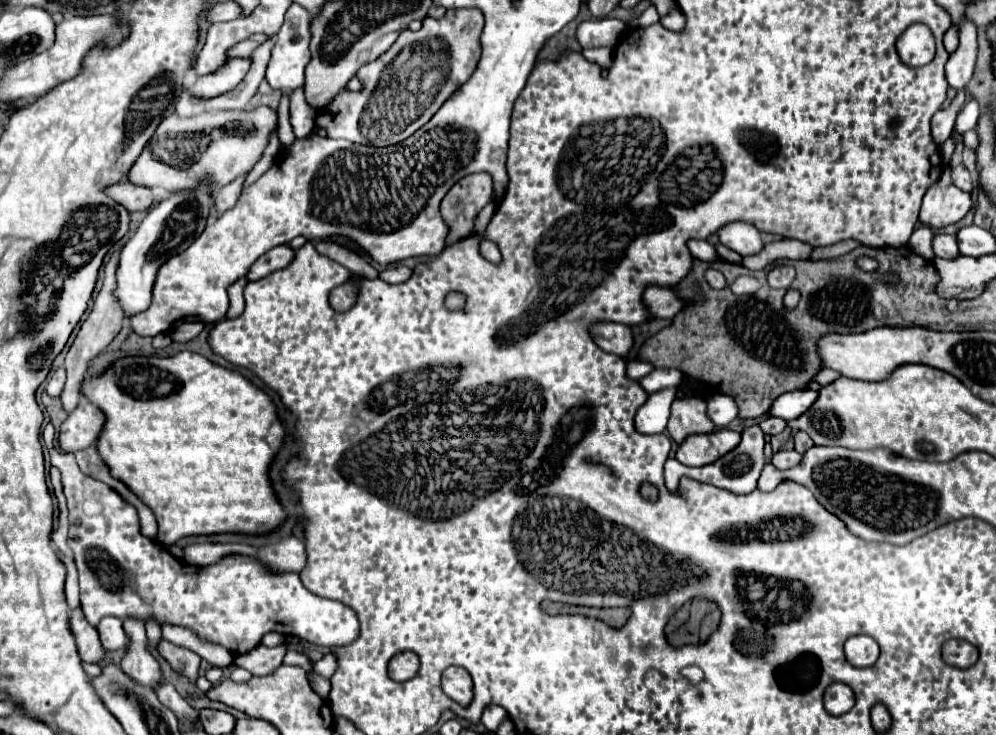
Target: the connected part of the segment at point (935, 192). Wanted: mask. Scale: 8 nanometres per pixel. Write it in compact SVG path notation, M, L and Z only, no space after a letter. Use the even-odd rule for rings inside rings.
M943 168L934 187L928 189L920 209L920 221L932 229L944 229L962 221L974 207L972 195L952 185L951 168Z

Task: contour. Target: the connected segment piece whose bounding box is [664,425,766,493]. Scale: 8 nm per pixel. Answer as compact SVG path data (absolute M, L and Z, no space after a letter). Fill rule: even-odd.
M752 425L752 427L746 427L742 431L742 441L732 451L728 451L728 455L724 455L722 459L718 459L718 461L714 461L710 465L688 467L688 465L682 465L678 461L668 461L664 465L664 481L666 481L668 489L678 491L680 477L688 475L692 479L698 479L702 483L708 483L708 485L714 485L714 487L720 487L720 489L726 489L726 491L732 491L732 493L752 493L756 489L756 483L758 483L758 477L762 473L764 463L766 463L766 457L764 457L764 433L758 429L758 425Z

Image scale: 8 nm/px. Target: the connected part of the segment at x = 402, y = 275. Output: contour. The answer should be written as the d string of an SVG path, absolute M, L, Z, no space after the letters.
M394 265L394 267L382 269L382 271L378 273L378 277L384 279L384 281L388 281L388 283L402 283L402 281L408 281L410 271L408 271L408 267L404 267L404 265Z

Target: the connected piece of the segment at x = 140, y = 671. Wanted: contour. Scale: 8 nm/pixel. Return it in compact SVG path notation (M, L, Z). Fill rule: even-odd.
M140 619L122 621L124 633L128 635L128 647L122 657L122 671L126 671L126 675L130 675L132 679L138 679L138 683L142 685L158 687L158 683L162 681L162 673L156 657L150 653L144 623Z

